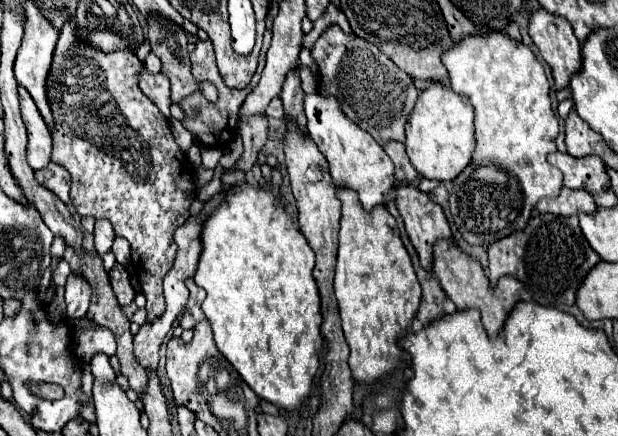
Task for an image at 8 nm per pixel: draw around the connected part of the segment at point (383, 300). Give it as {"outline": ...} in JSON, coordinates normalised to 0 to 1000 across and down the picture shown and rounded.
{"outline":[[[555,427],[545,431],[545,454],[552,459],[552,528],[542,683],[558,780],[568,798],[565,839],[578,876],[607,876],[639,849],[652,817],[642,780],[665,752],[662,743],[678,711],[681,656],[646,546],[642,509],[626,477],[613,468],[604,486],[591,486],[578,440]]]}

